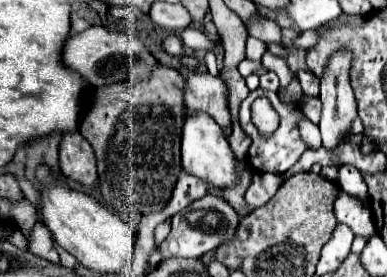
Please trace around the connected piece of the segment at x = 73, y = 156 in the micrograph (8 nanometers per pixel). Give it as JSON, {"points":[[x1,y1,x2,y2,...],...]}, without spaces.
{"points":[[65,133,59,145,61,173,85,187,97,185,95,153,81,133]]}

